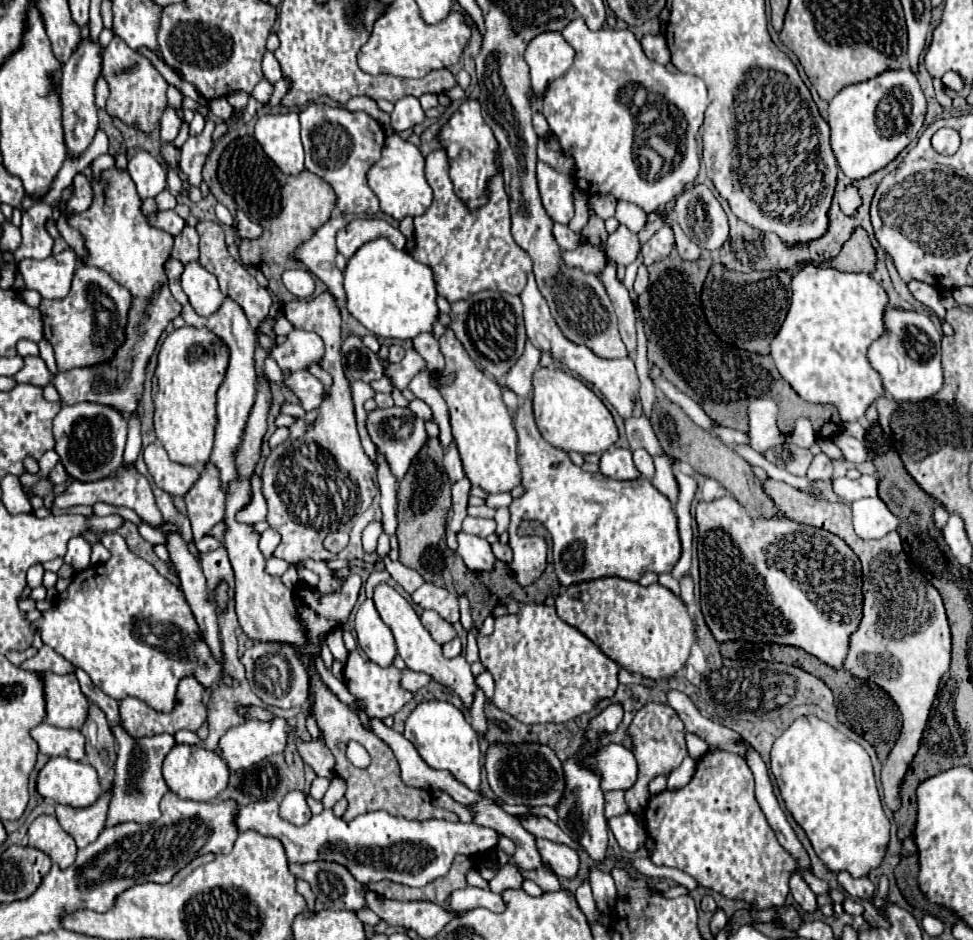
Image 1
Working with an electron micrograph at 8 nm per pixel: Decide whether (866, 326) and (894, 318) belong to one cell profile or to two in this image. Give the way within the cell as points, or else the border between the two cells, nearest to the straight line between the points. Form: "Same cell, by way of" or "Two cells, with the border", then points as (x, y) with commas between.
Two cells, with the border (886, 396), (881, 376), (869, 363), (868, 350), (886, 331), (884, 312), (889, 306)

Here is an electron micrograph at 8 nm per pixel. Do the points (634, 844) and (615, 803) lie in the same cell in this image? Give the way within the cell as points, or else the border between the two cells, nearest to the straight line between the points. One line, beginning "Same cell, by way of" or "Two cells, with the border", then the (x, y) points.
Two cells, with the border (608, 820), (611, 817), (624, 815), (629, 812)

